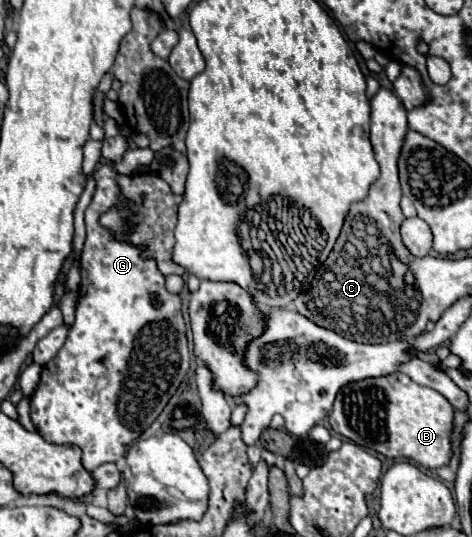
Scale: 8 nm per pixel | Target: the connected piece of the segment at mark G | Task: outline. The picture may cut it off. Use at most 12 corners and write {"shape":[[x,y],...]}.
{"shape":[[98,223],[76,321],[30,397],[38,433],[116,463],[190,365],[182,301]]}

